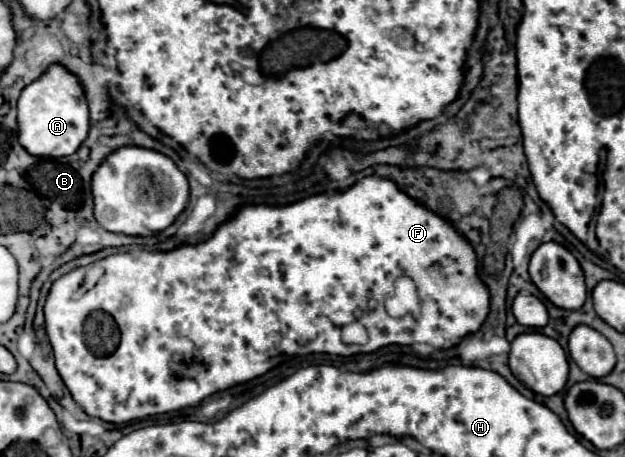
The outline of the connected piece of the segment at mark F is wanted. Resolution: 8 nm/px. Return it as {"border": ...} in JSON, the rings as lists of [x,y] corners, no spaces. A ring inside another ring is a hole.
{"border":[[[365,176],[345,190],[329,190],[329,192],[313,194],[313,196],[307,196],[307,198],[297,200],[287,206],[243,204],[225,222],[219,224],[219,228],[213,232],[211,238],[207,238],[203,242],[181,244],[179,248],[169,250],[169,252],[143,252],[139,256],[133,256],[129,252],[119,252],[119,254],[111,254],[87,268],[75,268],[53,282],[53,286],[47,294],[47,302],[43,306],[45,330],[47,330],[49,342],[53,346],[57,372],[61,374],[73,400],[89,416],[101,418],[103,422],[111,422],[111,424],[125,424],[131,420],[141,420],[151,414],[163,414],[163,412],[197,406],[203,398],[207,398],[215,392],[227,390],[231,386],[249,382],[249,380],[265,374],[267,370],[271,370],[271,358],[275,358],[277,354],[305,356],[305,354],[313,354],[313,352],[323,352],[323,354],[335,354],[335,356],[353,356],[353,354],[369,354],[369,352],[375,352],[389,344],[407,346],[413,342],[425,342],[433,348],[445,350],[445,348],[457,346],[465,336],[477,332],[481,328],[481,324],[487,320],[489,310],[491,310],[489,288],[479,278],[477,256],[475,256],[473,244],[453,224],[447,224],[447,220],[443,220],[443,216],[435,214],[425,204],[411,200],[411,196],[403,196],[403,192],[399,192],[399,188],[395,188],[395,184],[391,184],[391,180],[381,178],[381,176]],[[87,268],[103,268],[103,274],[93,288],[89,288],[87,292],[81,294],[81,278],[87,278]],[[401,274],[413,274],[413,282],[417,286],[417,294],[421,300],[419,320],[415,320],[411,314],[407,314],[403,318],[391,318],[383,308],[383,300],[387,296],[393,296],[395,276],[401,276]],[[369,296],[379,300],[377,308],[371,312],[367,310]],[[355,320],[361,322],[369,332],[369,342],[365,346],[341,342],[341,328]],[[193,362],[201,362],[205,368],[199,368],[199,372],[195,372],[197,368],[191,368]]]}

